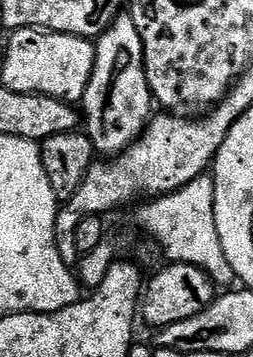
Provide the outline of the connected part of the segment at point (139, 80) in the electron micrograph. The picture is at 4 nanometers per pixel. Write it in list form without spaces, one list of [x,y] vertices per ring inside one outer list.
[[[129,17],[115,19],[113,25],[98,36],[94,48],[94,72],[80,107],[84,112],[85,134],[89,135],[99,156],[121,155],[146,130],[156,104],[146,76],[144,45]]]

